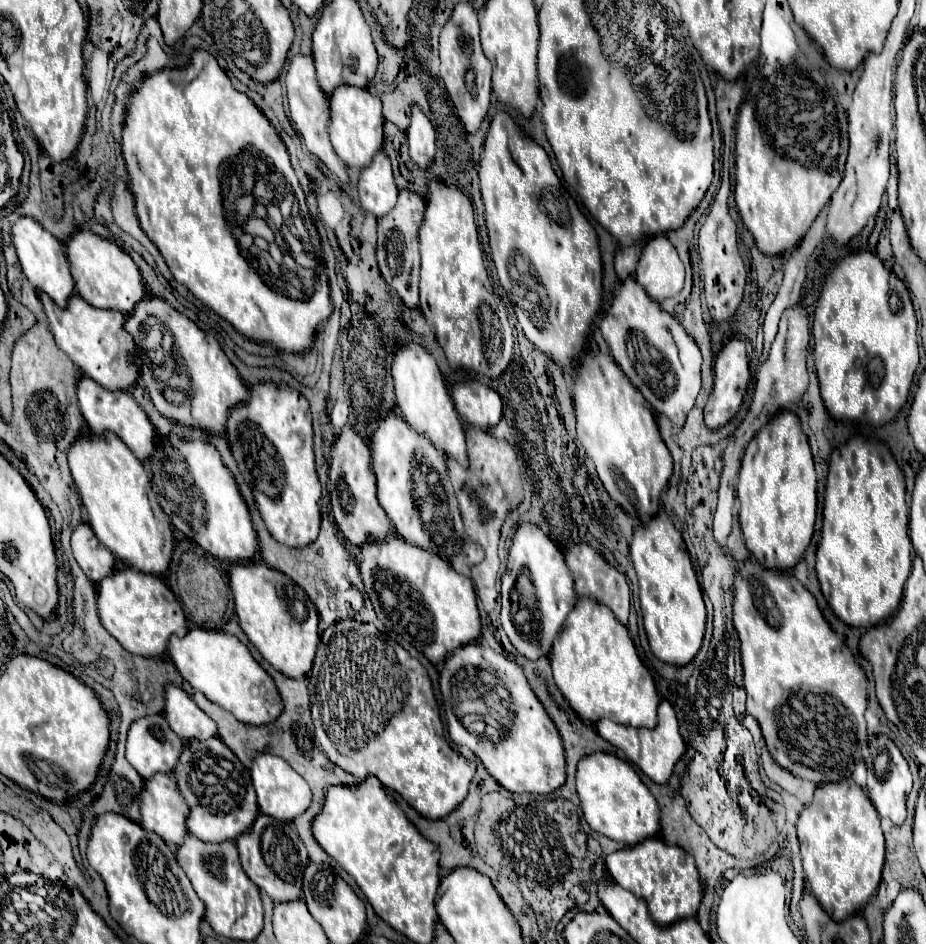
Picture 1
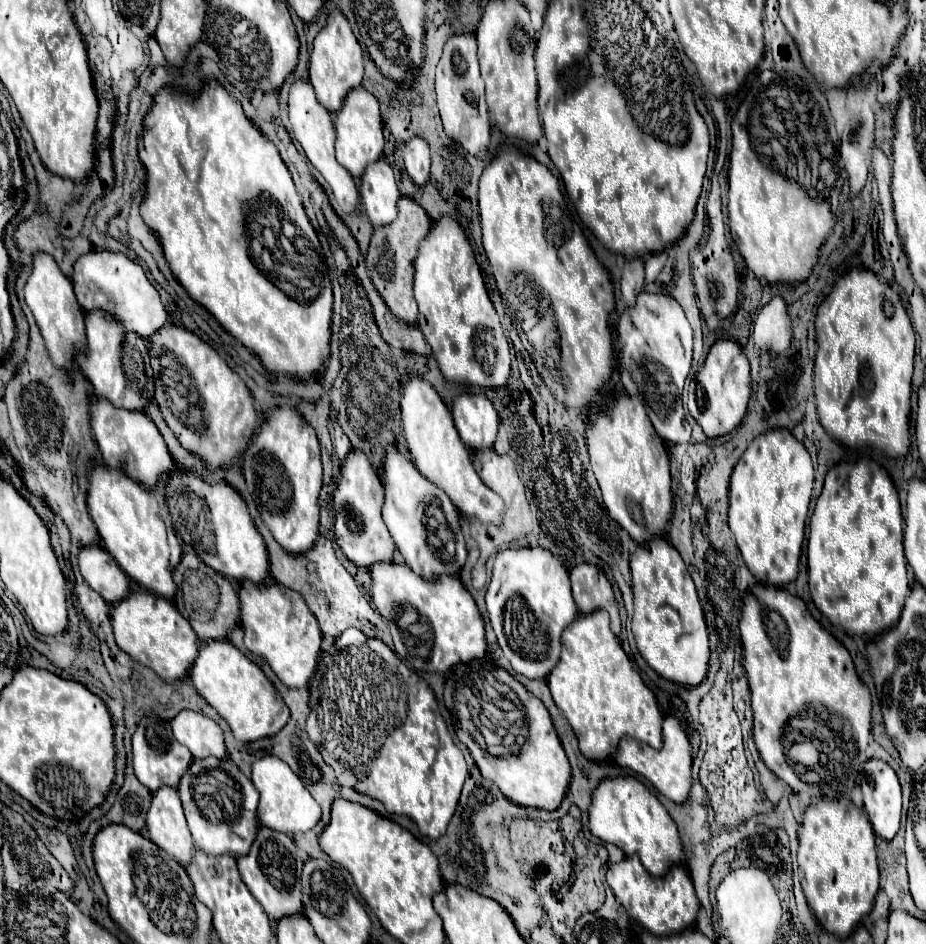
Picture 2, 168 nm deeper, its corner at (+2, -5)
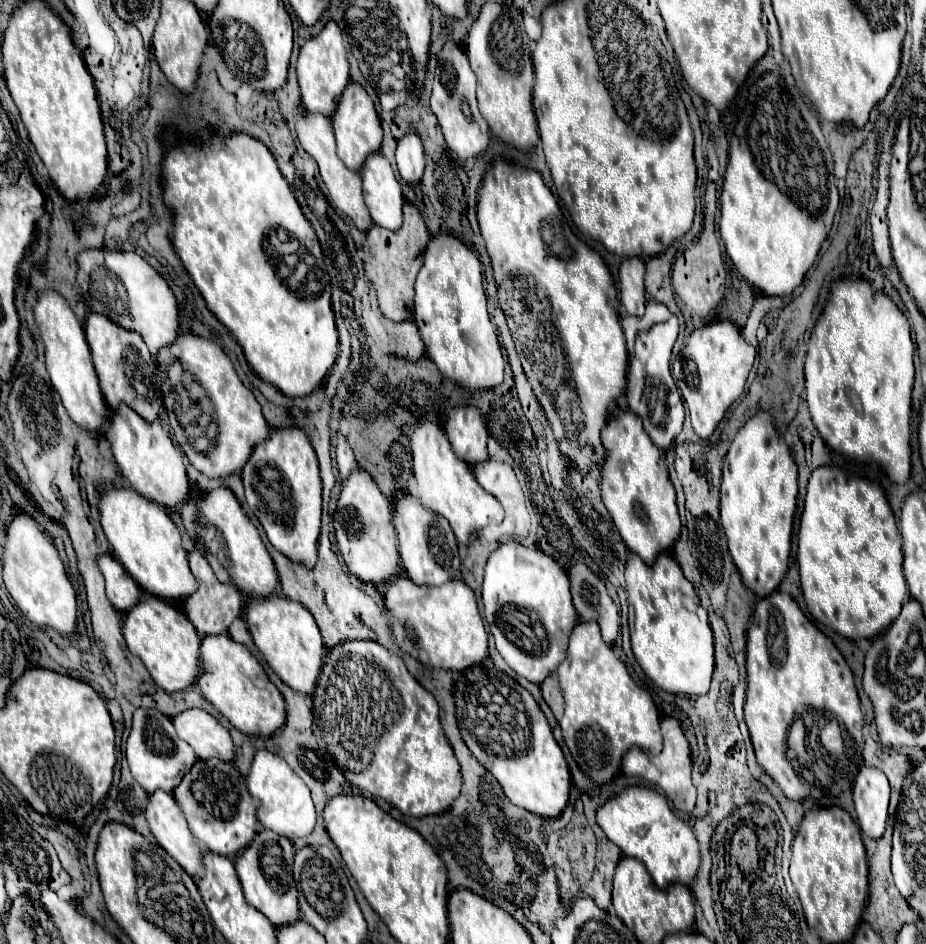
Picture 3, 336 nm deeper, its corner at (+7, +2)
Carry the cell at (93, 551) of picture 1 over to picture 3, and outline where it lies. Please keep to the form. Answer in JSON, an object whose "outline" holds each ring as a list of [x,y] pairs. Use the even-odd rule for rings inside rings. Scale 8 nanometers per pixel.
{"outline":[[[111,554],[101,556],[97,560],[97,564],[99,564],[99,570],[103,572],[105,582],[107,582],[107,598],[119,612],[129,610],[129,606],[139,602],[141,588]]]}

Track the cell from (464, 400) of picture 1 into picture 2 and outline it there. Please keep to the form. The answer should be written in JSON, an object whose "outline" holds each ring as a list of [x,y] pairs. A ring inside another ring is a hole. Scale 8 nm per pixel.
{"outline":[[[460,395],[452,403],[452,417],[462,441],[470,449],[492,447],[498,431],[498,413],[486,395]]]}

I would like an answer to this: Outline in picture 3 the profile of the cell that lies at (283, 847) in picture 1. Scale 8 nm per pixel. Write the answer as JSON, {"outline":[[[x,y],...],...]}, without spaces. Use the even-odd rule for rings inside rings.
{"outline":[[[271,830],[259,832],[253,842],[237,856],[235,870],[243,886],[245,900],[257,908],[273,926],[285,926],[299,920],[297,888],[293,882],[293,844]]]}

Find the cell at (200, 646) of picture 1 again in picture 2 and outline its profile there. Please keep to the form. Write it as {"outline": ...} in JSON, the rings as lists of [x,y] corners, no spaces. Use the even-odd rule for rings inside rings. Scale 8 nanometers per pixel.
{"outline":[[[212,639],[202,643],[198,657],[188,669],[188,679],[194,689],[230,725],[238,741],[256,741],[262,737],[272,737],[288,723],[290,713],[276,687],[270,683],[264,671],[230,641]]]}

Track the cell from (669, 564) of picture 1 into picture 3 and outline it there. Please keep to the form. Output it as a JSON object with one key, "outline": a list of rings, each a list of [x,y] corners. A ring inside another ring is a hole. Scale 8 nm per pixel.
{"outline":[[[629,554],[625,580],[629,594],[631,646],[643,672],[669,694],[707,694],[715,668],[713,632],[707,610],[701,606],[695,588],[683,576],[679,564],[671,554],[661,554],[653,566],[647,566],[637,554]]]}

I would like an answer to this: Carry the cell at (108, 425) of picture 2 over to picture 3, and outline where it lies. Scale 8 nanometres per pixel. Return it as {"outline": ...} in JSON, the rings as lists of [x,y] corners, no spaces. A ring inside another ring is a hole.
{"outline":[[[121,406],[115,410],[107,422],[105,438],[111,444],[117,468],[121,470],[123,478],[131,484],[135,492],[143,498],[157,502],[167,512],[179,512],[181,506],[189,500],[189,476],[185,472],[183,460],[173,446],[169,434],[161,428],[159,422],[145,422],[141,420],[129,406]]]}

